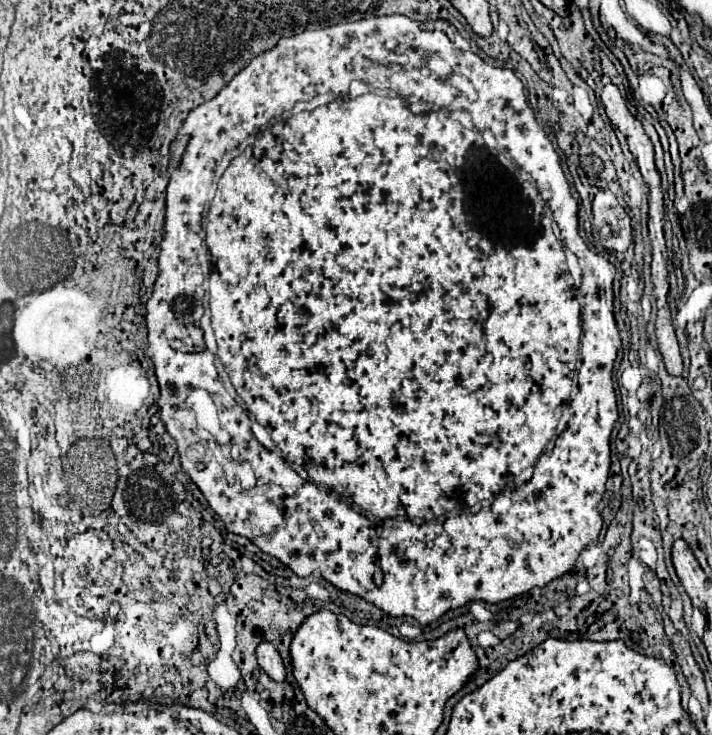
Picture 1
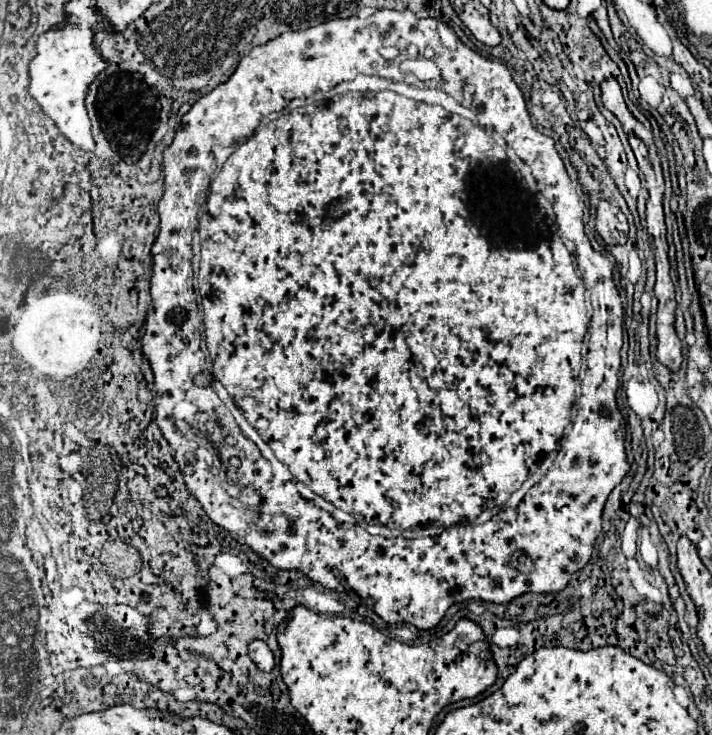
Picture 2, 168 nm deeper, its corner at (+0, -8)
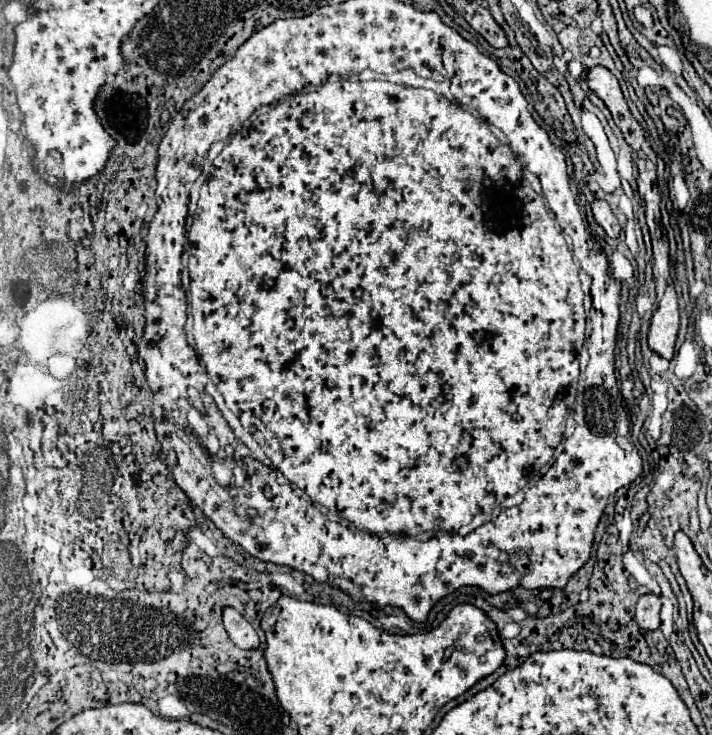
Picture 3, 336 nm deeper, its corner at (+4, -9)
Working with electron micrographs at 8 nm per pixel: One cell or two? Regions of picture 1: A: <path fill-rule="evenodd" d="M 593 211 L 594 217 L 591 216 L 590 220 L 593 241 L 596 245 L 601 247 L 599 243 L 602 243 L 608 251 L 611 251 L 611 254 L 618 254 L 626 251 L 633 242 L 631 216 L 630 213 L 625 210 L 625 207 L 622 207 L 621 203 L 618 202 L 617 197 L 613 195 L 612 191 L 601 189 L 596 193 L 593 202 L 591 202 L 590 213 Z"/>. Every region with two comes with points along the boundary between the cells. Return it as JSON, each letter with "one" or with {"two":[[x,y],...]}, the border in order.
{"A":"one"}

